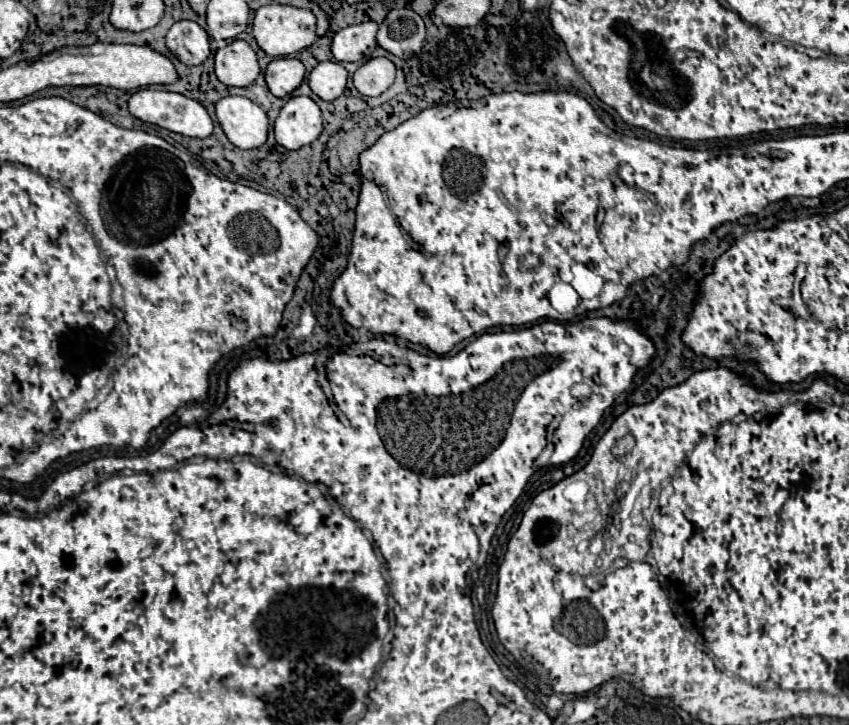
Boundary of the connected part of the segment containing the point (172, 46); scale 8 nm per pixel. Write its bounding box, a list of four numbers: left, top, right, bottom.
[167,21,209,65]

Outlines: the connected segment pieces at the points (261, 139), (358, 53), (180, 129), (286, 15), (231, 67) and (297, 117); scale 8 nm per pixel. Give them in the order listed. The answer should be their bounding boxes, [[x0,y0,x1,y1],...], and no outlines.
[[217,97,269,149],[331,21,377,61],[129,89,213,137],[253,3,317,57],[215,39,261,87],[275,97,321,149]]

